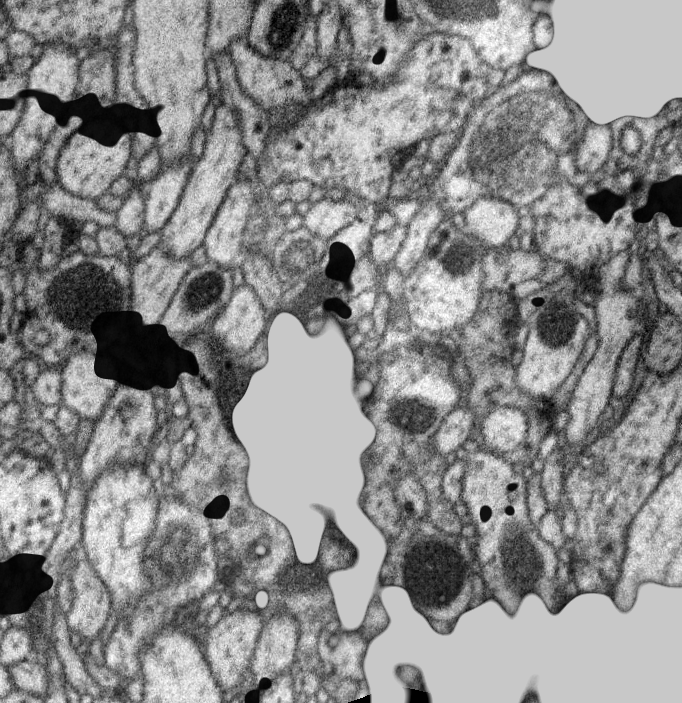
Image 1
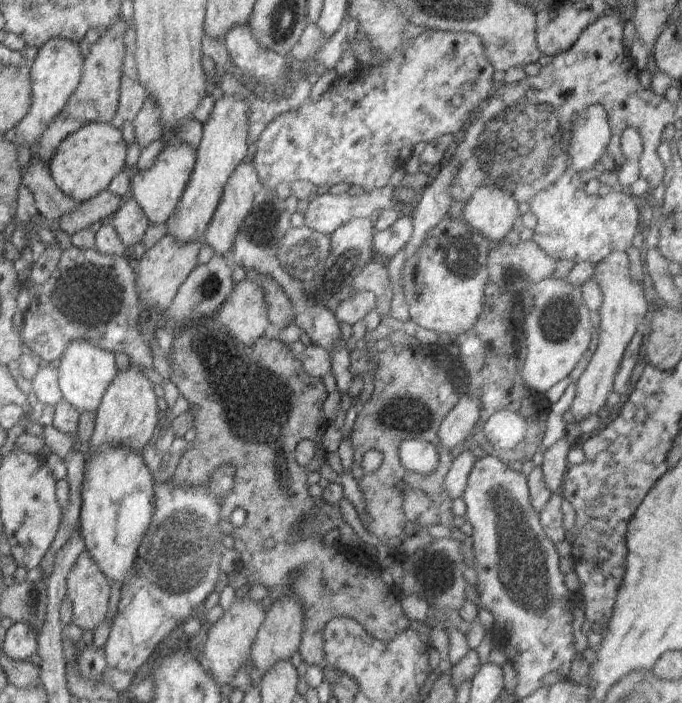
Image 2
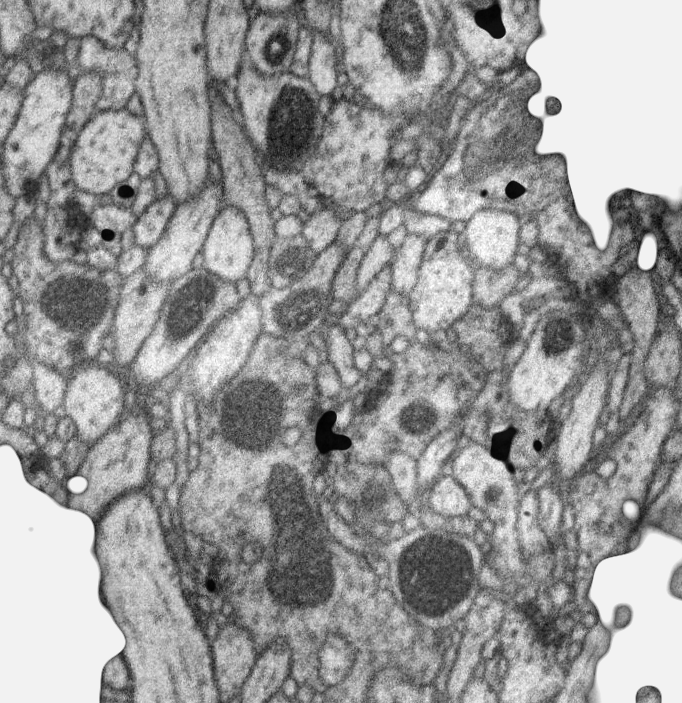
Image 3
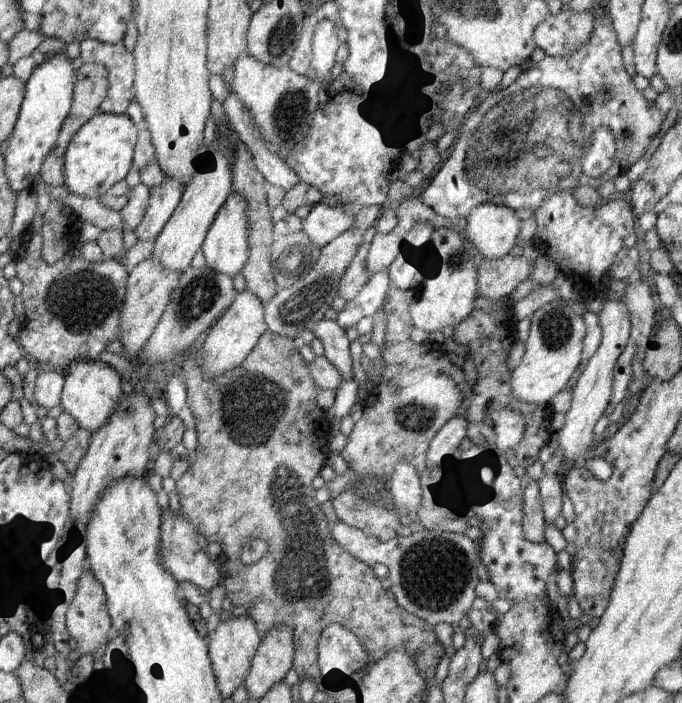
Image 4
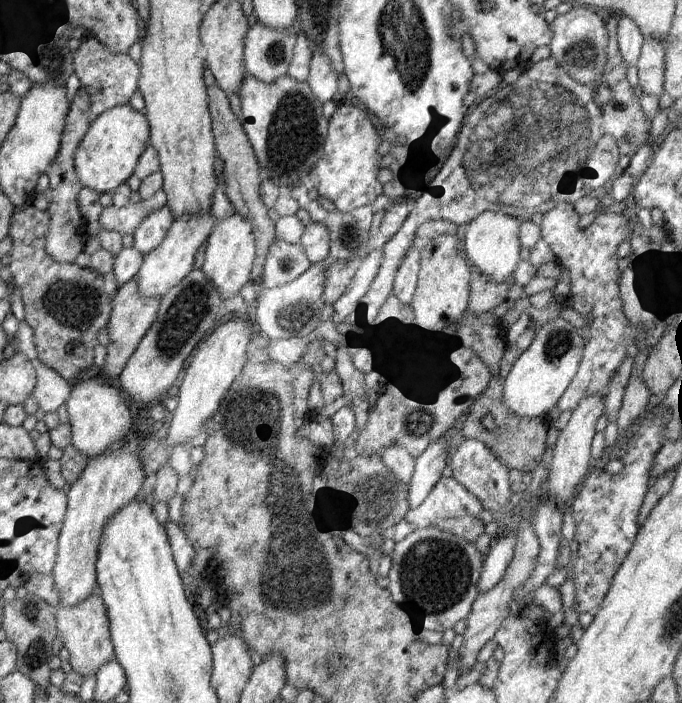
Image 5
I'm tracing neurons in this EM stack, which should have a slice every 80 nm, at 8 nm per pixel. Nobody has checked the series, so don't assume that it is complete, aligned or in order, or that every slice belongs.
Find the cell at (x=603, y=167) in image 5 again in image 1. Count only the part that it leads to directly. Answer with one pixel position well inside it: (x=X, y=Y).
(x=595, y=147)

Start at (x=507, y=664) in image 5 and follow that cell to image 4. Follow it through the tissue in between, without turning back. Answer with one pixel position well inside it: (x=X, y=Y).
(x=531, y=635)

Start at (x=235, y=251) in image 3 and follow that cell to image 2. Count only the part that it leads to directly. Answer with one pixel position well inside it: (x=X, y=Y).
(x=237, y=200)

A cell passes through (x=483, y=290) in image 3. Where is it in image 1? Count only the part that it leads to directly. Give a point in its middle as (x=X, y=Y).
(x=504, y=269)

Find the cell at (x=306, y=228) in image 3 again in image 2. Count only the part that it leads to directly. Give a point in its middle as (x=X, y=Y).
(x=328, y=212)

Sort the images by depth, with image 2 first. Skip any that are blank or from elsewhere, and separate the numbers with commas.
2, 1, 4, 3, 5

